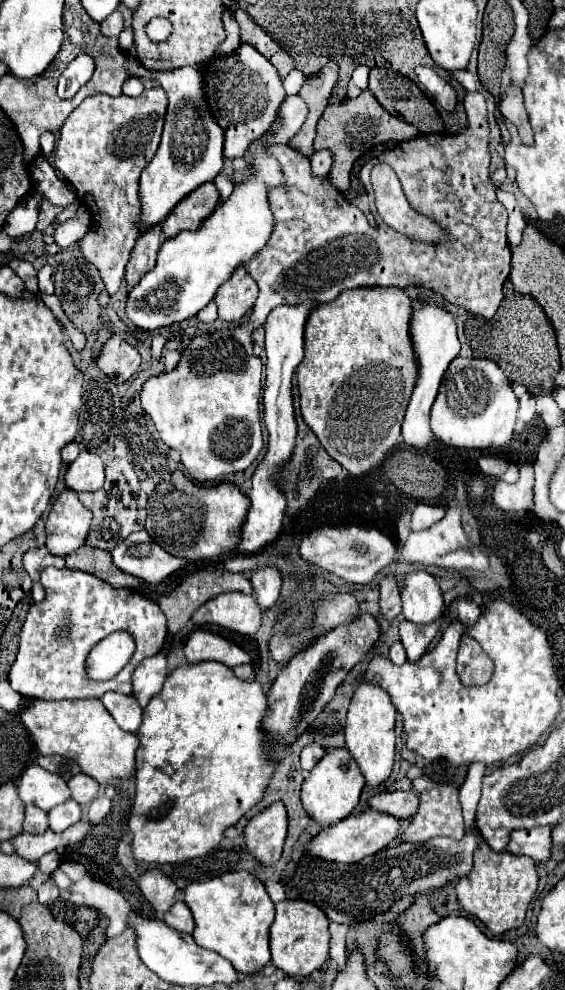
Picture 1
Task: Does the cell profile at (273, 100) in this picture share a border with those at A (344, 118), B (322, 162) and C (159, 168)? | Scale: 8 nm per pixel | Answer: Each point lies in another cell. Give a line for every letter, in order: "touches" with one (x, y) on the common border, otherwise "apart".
A: apart
B: apart
C: touches (210, 112)

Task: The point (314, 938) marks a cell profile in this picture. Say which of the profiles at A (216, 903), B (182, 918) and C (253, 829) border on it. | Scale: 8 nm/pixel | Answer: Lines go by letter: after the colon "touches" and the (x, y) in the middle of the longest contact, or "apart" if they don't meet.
A: touches (269, 932)
B: apart
C: apart

